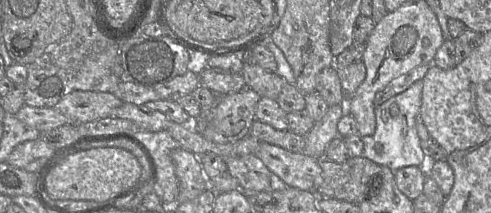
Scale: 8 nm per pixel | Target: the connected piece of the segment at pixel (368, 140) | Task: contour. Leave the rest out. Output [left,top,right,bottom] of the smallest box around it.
[361,81,425,172]

